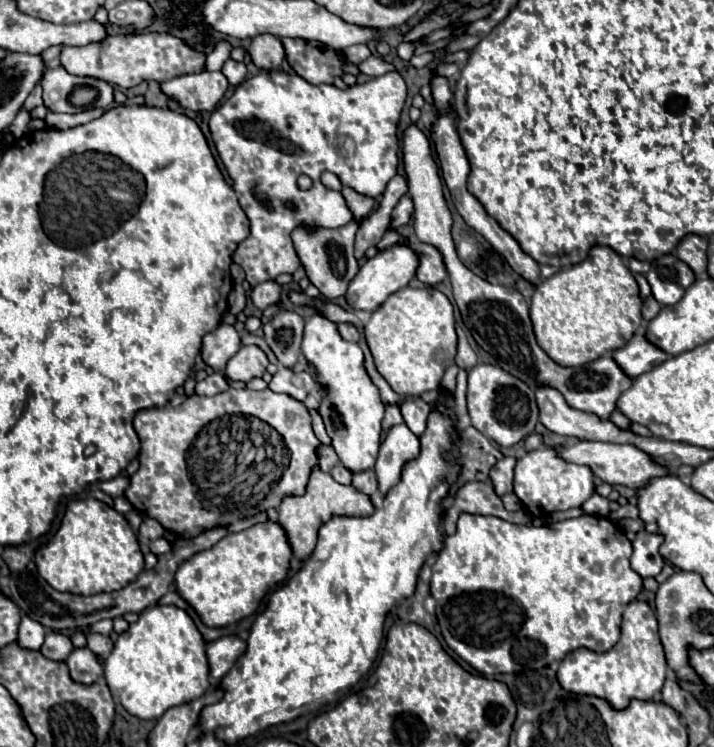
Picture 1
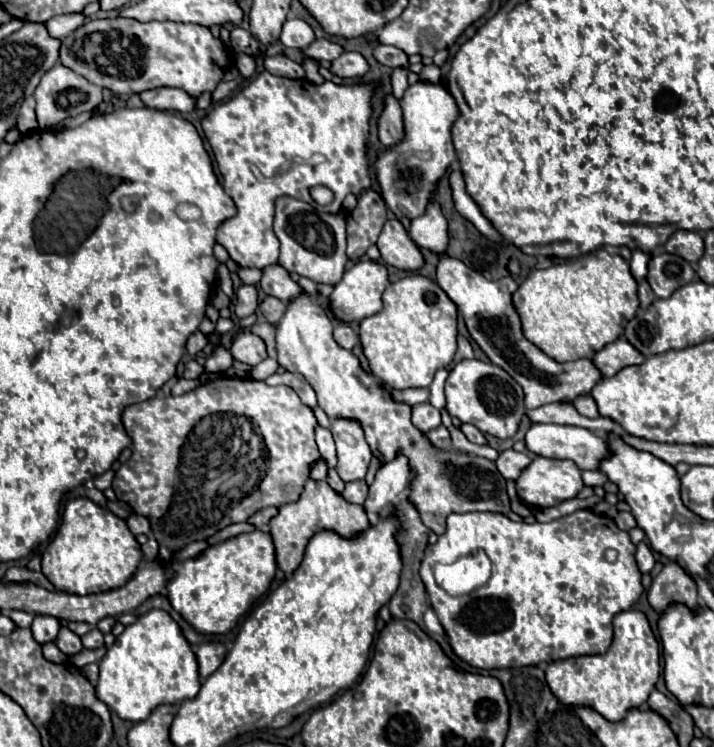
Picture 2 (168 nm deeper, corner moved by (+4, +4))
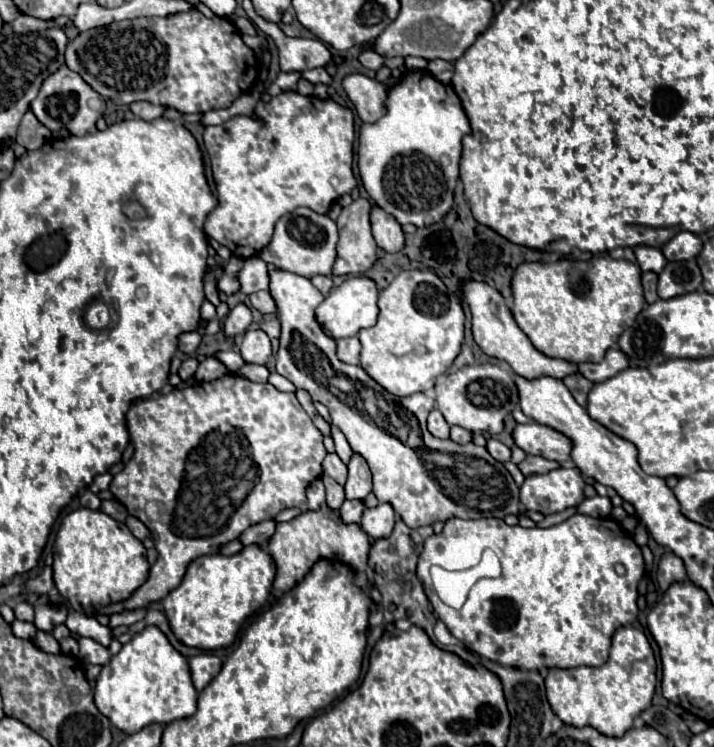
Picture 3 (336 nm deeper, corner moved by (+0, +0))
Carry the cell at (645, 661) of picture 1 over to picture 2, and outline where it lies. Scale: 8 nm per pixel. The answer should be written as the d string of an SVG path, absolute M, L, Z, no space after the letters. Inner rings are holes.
M624 610L614 616L612 624L614 624L614 640L612 640L614 650L610 646L608 652L600 656L578 656L578 658L558 660L558 664L548 664L546 682L558 702L566 706L588 706L588 708L594 708L598 714L602 714L606 720L620 722L624 720L628 710L638 708L648 700L660 676L660 652L658 652L658 642L650 630L650 624L642 612Z

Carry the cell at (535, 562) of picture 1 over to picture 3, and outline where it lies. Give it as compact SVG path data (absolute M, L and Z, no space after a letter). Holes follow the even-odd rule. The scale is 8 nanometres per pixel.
M574 514L572 518L564 520L562 524L556 524L556 526L550 526L550 528L522 528L522 526L508 526L504 520L500 518L480 518L480 520L460 520L460 518L450 518L446 524L444 524L444 530L442 534L438 536L430 536L426 538L424 542L424 550L420 554L420 560L418 560L418 578L422 580L424 584L424 590L426 590L426 596L428 600L432 602L434 606L434 612L438 614L438 618L448 626L448 630L452 632L454 638L458 638L468 650L472 650L474 654L482 656L482 658L488 658L492 662L498 662L502 666L512 666L512 668L522 668L522 670L538 670L542 666L546 668L576 668L576 666L602 666L606 660L608 660L608 650L610 650L610 642L612 642L612 636L616 632L616 628L624 626L624 624L630 624L636 620L636 614L638 614L638 606L636 606L636 598L638 598L638 582L644 574L644 558L642 558L642 552L638 548L638 544L632 540L632 536L620 528L614 520L610 518L592 518L592 516L586 516L586 514ZM486 548L492 548L496 552L496 556L500 558L500 564L502 564L502 576L498 580L488 580L488 582L478 582L466 604L456 612L454 608L446 606L438 594L434 592L434 586L430 582L430 566L432 564L440 564L442 568L446 570L462 570L462 568L470 568L472 564L478 564L480 558L482 558L482 552Z

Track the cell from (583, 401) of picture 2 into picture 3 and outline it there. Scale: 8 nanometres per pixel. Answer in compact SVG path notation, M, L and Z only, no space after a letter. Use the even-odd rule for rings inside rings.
M572 374L572 376L564 378L564 384L566 384L566 388L572 392L574 400L576 400L582 408L586 408L586 406L588 406L588 392L592 390L594 382L592 382L592 380L586 380L582 374Z

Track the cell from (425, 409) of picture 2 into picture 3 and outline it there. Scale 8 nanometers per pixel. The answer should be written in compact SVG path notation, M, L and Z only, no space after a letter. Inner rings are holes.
M432 410L430 412L430 416L428 416L428 430L430 430L430 434L432 436L436 436L436 438L448 438L448 434L450 434L450 426L448 426L448 422L444 420L444 416L440 414L440 410Z

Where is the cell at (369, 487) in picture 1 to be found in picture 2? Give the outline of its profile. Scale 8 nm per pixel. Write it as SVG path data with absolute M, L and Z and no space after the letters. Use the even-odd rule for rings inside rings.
M358 480L358 482L348 482L344 492L342 492L342 498L346 502L352 502L352 504L362 504L368 496L368 486L364 480Z

